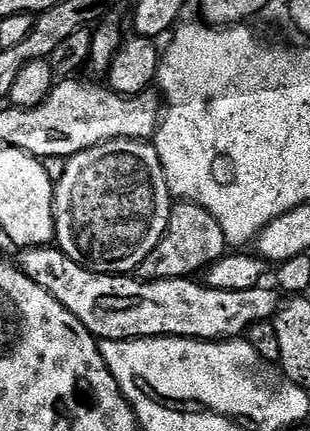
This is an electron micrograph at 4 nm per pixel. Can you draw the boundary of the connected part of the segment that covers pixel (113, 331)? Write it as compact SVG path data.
M45 247L42 249L25 249L19 254L18 268L25 273L31 281L38 283L38 287L45 289L50 296L58 301L66 309L70 311L70 315L74 315L74 319L78 319L78 323L82 323L82 327L86 327L92 332L93 337L100 341L136 341L139 337L189 337L195 341L226 341L229 339L240 339L247 334L250 327L254 327L263 321L271 322L275 318L276 310L280 308L282 301L278 296L275 288L257 287L250 291L218 291L210 289L205 284L187 277L170 277L163 281L141 281L132 275L117 275L114 273L92 273L88 269L82 268L78 263L74 263L74 259L70 259L58 247Z

